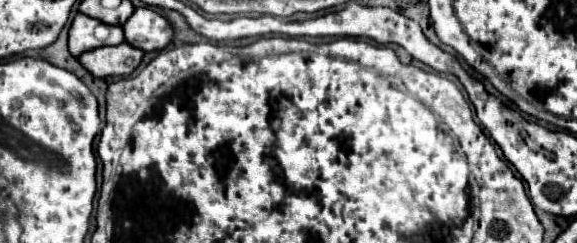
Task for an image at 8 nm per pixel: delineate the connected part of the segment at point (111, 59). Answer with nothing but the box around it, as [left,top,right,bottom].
[79,41,143,77]

